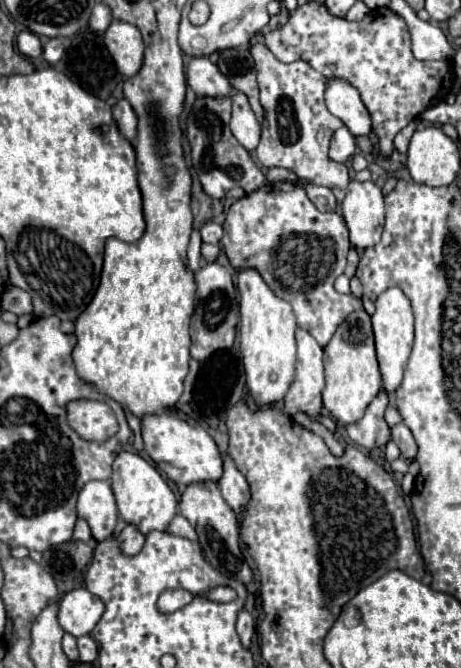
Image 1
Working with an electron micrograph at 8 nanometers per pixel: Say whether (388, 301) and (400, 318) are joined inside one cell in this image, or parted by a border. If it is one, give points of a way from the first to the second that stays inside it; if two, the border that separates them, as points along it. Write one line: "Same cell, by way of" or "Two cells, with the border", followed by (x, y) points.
Same cell, by way of (388, 312)

